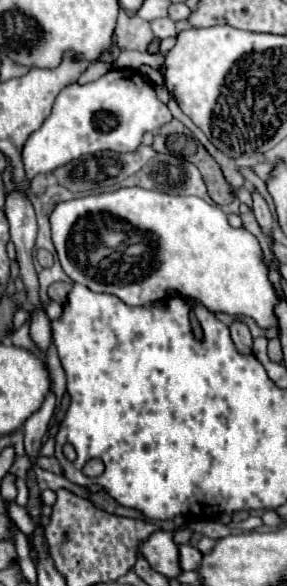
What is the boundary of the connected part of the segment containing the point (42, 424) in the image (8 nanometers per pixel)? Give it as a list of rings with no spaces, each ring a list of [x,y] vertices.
[[[49,392],[49,396],[43,402],[43,406],[23,426],[23,430],[25,430],[25,454],[29,456],[31,464],[35,464],[35,460],[39,458],[41,440],[47,434],[53,410],[55,410],[55,394]]]

